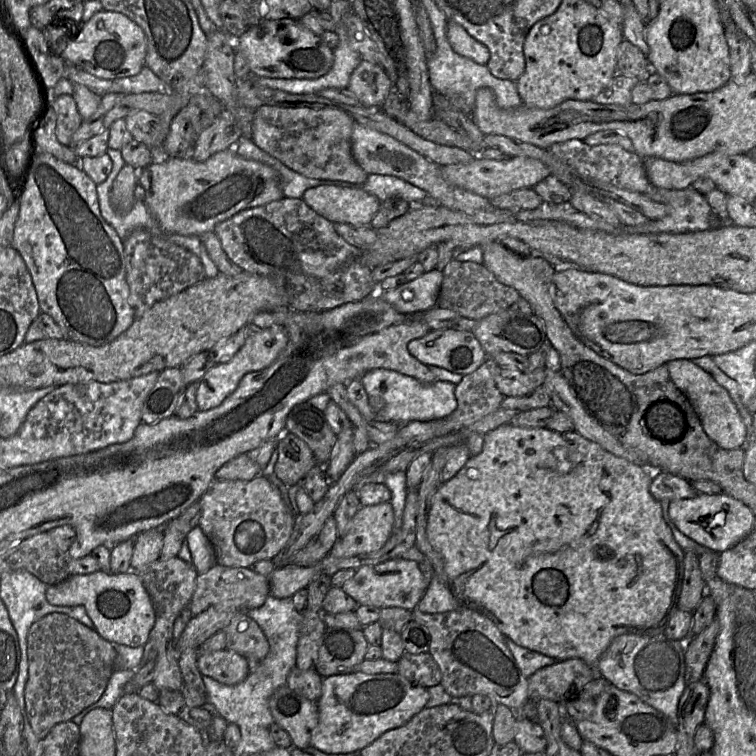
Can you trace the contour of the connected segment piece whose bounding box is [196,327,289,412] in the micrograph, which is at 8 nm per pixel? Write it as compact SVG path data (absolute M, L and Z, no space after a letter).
M283 328L254 329L242 347L228 362L211 367L198 382L196 392L197 411L207 411L219 406L226 397L234 392L245 374L263 370L270 366L285 349L288 342L289 337Z

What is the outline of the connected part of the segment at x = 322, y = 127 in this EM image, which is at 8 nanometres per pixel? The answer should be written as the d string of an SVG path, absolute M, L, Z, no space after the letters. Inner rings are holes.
M264 105L253 111L251 139L262 151L304 177L349 182L355 186L361 186L365 183L368 174L352 155L351 135L354 122L349 114L336 108L286 108Z

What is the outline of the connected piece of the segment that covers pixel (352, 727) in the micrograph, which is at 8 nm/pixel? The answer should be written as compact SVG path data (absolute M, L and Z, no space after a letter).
M351 671L322 679L322 694L317 700L319 720L313 731L310 746L325 753L359 753L388 730L406 724L414 715L426 707L430 698L427 688L412 684L397 673L366 674Z

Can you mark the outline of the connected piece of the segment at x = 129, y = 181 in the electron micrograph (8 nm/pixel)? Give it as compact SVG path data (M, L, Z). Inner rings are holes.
M125 164L117 175L110 192L110 203L119 215L127 215L136 202L134 192L138 185L138 170Z

